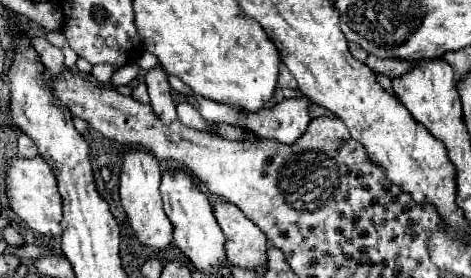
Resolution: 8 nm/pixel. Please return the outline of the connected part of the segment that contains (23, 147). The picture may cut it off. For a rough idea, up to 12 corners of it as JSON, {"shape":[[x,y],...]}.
{"shape":[[27,135],[17,139],[19,157],[35,157],[37,147]]}

